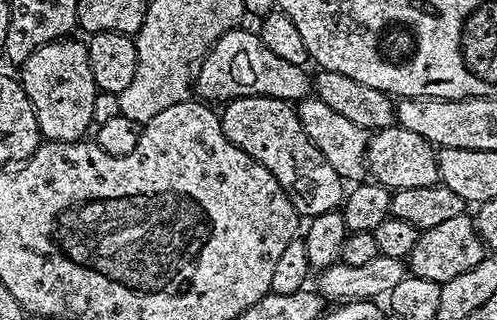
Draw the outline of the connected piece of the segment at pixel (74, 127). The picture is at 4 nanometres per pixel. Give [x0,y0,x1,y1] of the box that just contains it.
[20,40,99,141]

